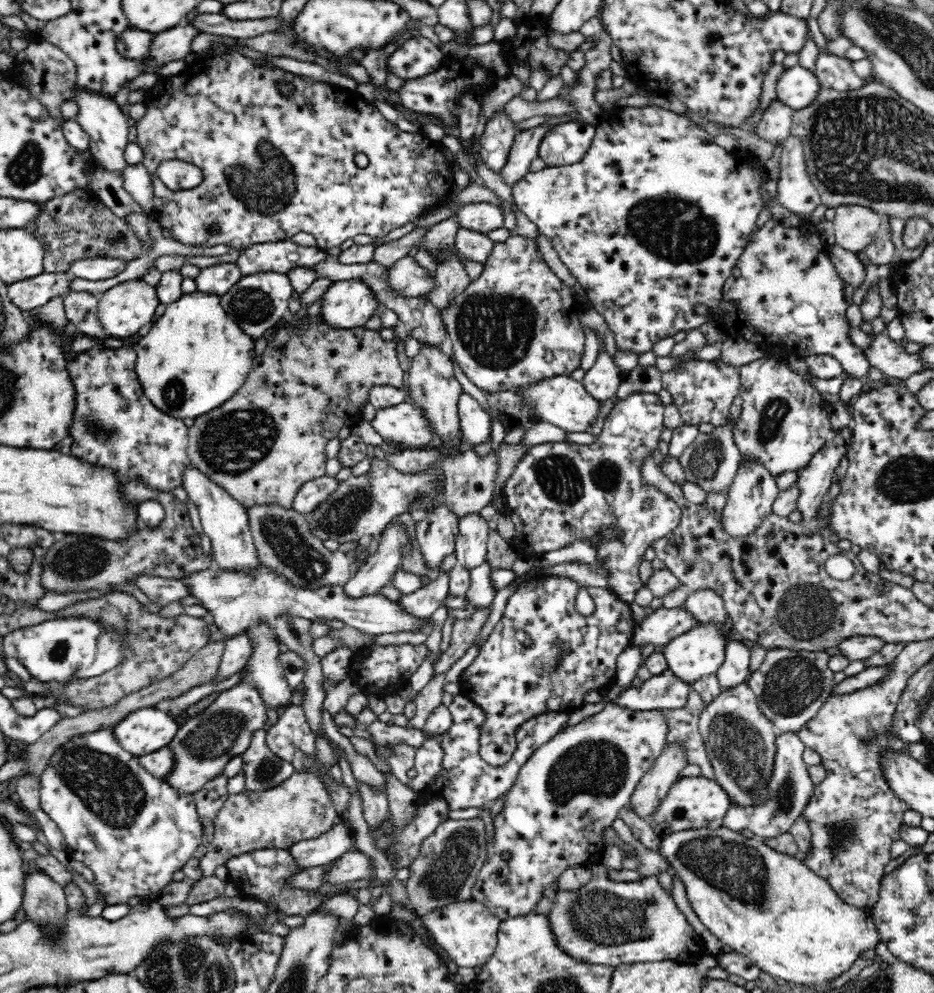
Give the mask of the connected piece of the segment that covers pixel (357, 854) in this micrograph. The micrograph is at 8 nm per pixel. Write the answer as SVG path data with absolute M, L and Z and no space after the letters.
M349 851L332 862L334 867L325 875L324 882L338 885L357 880L367 880L376 875L376 866L372 858L360 851Z

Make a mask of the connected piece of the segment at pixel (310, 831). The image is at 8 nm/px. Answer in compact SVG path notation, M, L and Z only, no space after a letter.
M294 771L294 774L272 788L258 790L242 790L238 794L229 794L226 803L222 806L215 819L215 834L213 842L208 844L206 855L199 859L200 869L204 877L215 876L215 869L226 864L232 858L247 854L254 850L290 849L297 842L316 839L331 830L340 819L339 813L330 797L330 791L322 777L312 771Z

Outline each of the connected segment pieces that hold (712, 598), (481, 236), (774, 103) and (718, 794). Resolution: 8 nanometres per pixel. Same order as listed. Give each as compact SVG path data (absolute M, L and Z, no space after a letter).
M714 589L689 591L684 606L694 617L694 626L700 623L714 623L720 627L726 625L726 629L730 627L724 599Z
M460 227L456 231L455 247L465 260L474 262L486 262L487 256L490 256L495 242L492 241L487 233L480 233L468 228Z
M776 98L772 100L763 113L762 120L756 124L755 132L775 147L788 135L793 126L795 110Z
M680 777L668 790L666 798L662 800L659 810L649 818L654 833L662 840L667 835L682 830L698 830L708 828L719 829L723 826L724 818L732 805L728 793L716 782L716 779L703 777Z

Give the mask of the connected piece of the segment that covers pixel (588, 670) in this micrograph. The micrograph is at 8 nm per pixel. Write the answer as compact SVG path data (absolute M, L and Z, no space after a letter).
M542 574L526 579L508 599L499 623L481 646L473 662L459 678L459 694L472 699L482 712L479 753L492 766L506 764L517 747L515 728L538 714L567 712L582 707L588 692L600 691L616 682L618 655L628 646L635 630L631 604L623 602L609 587L589 587L596 610L583 616L576 610L577 582L567 576Z

